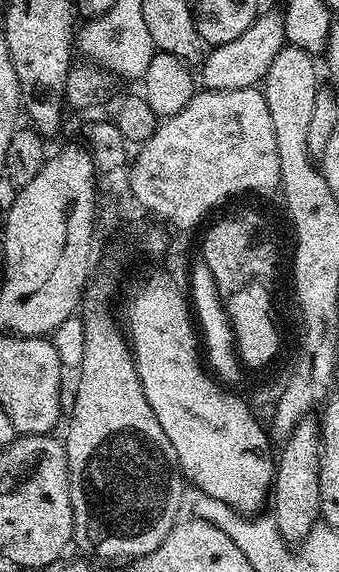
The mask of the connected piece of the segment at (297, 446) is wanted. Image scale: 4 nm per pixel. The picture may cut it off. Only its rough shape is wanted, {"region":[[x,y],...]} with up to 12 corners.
{"region":[[313,415],[279,449],[272,520],[300,543],[321,517],[321,427]]}

